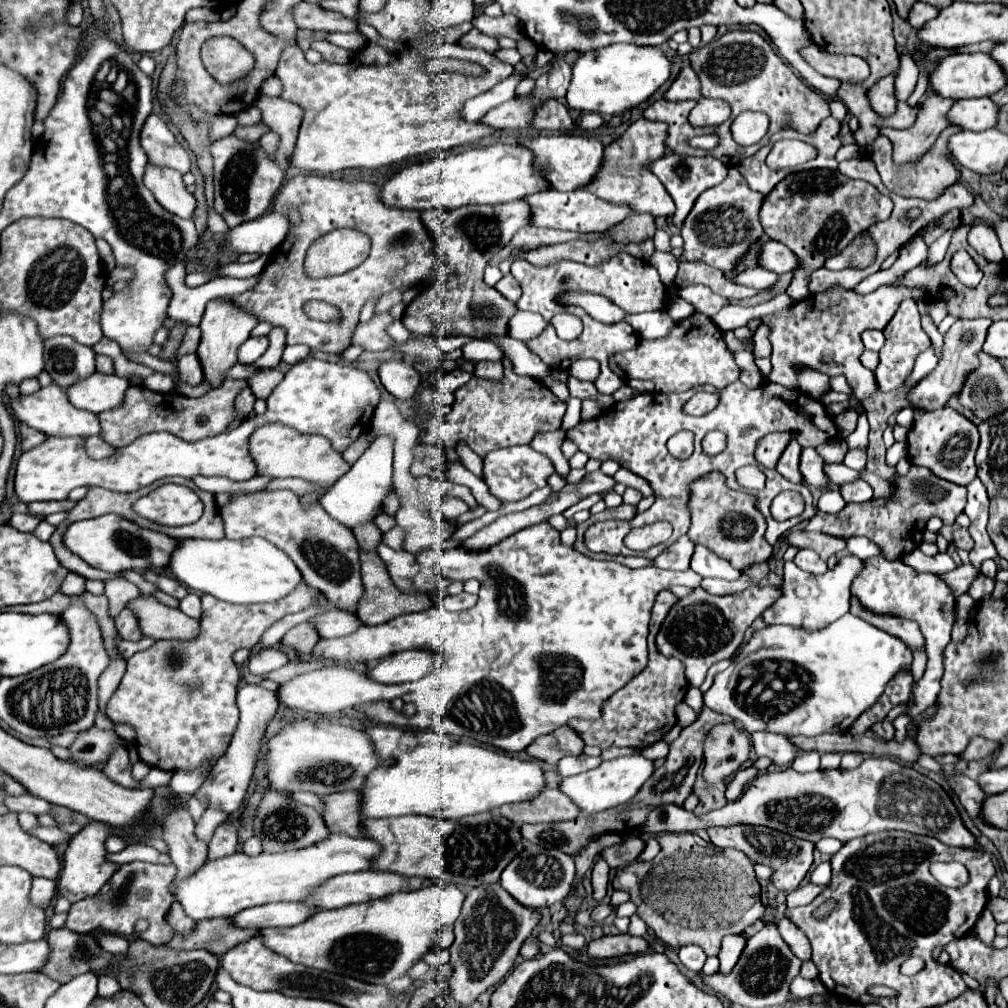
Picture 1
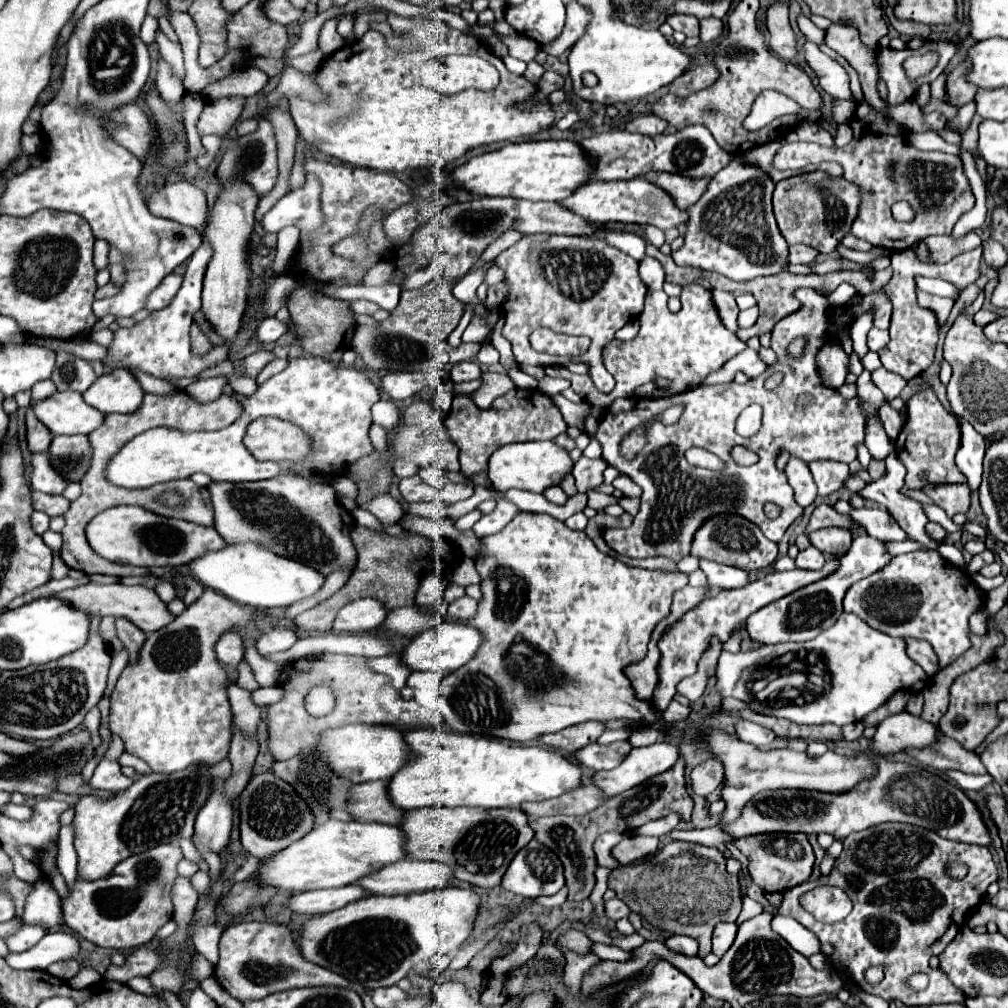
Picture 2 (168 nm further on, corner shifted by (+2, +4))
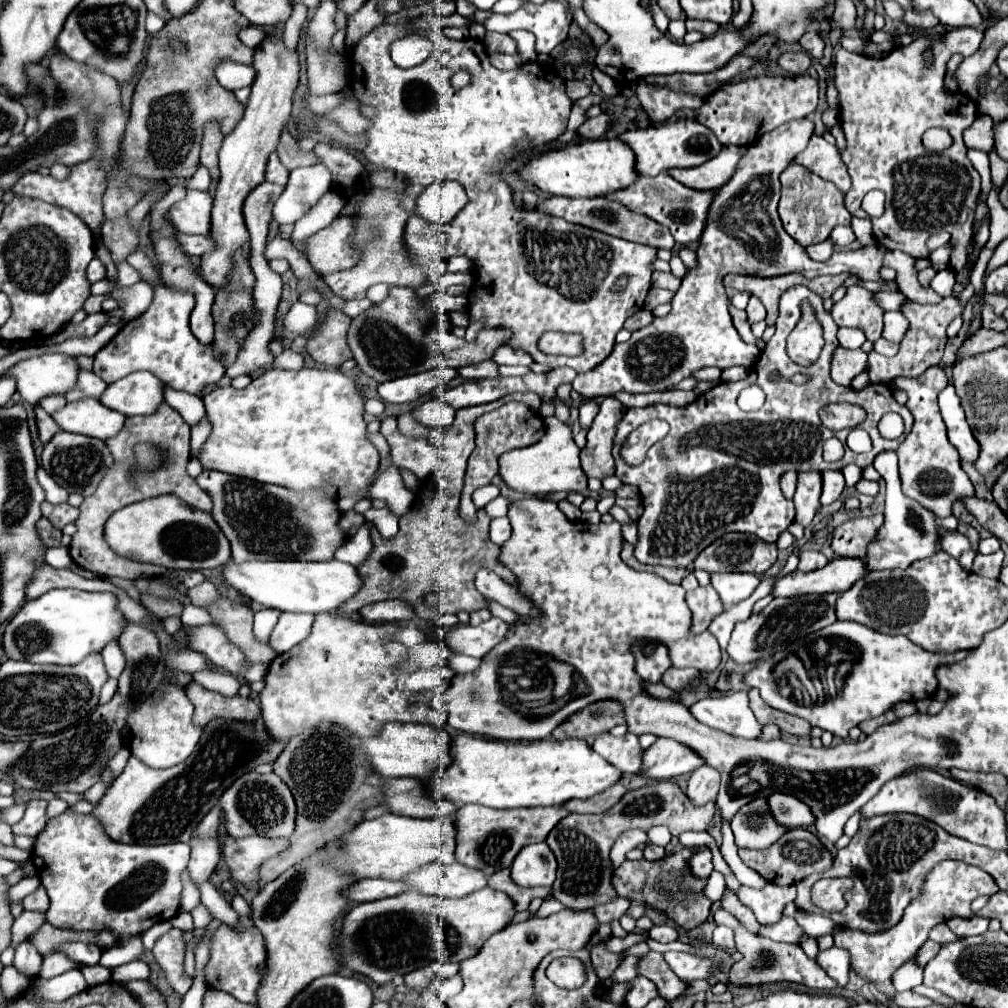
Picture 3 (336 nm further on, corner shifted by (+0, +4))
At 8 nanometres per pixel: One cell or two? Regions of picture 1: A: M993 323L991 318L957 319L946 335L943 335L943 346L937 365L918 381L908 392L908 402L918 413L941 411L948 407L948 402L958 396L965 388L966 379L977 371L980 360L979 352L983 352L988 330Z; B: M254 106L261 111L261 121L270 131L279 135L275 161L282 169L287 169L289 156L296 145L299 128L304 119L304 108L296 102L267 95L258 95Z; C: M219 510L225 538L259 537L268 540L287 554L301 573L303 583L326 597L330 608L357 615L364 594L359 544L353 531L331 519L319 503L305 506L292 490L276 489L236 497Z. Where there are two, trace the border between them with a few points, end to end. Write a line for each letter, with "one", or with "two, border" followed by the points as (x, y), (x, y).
A: one
B: one
C: one

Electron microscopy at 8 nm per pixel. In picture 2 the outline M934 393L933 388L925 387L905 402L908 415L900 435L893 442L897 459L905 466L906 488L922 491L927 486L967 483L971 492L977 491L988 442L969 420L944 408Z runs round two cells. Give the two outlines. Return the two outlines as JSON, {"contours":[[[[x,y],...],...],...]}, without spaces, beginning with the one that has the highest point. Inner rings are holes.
{"contours":[[[[925,387],[905,402],[908,415],[900,435],[893,442],[897,459],[905,466],[905,485],[910,490],[922,491],[927,486],[967,483],[955,463],[960,427],[957,427],[955,415],[942,406],[934,393],[933,388]]],[[[955,416],[957,427],[960,427],[959,448],[955,455],[955,463],[960,472],[967,479],[971,492],[977,491],[981,484],[983,473],[983,458],[988,442],[984,436],[977,432],[970,424],[960,416]]]]}

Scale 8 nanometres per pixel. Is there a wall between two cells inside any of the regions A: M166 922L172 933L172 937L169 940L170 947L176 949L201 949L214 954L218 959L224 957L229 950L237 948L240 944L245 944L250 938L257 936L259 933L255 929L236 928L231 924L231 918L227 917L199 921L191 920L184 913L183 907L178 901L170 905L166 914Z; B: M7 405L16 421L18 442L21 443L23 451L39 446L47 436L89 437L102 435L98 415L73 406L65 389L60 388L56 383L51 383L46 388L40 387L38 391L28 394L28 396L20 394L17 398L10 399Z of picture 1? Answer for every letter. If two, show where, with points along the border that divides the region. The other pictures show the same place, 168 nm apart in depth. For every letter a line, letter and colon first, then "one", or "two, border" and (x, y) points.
A: two, border (197, 921), (192, 932), (172, 935)
B: two, border (17, 424), (19, 422), (25, 423), (47, 435)

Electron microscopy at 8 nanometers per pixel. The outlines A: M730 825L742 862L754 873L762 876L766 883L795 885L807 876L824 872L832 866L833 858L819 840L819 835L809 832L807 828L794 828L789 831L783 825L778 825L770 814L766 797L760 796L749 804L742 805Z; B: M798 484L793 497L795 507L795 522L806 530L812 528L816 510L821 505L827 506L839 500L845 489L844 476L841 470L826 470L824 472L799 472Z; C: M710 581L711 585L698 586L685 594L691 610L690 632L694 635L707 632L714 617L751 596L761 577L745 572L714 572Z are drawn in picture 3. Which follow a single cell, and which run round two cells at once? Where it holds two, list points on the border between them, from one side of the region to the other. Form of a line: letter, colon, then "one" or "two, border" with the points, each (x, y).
A: two, border (788, 830), (767, 847), (759, 849), (739, 848)
B: two, border (821, 472), (819, 497), (821, 504)
C: two, border (711, 584), (718, 596), (725, 607)

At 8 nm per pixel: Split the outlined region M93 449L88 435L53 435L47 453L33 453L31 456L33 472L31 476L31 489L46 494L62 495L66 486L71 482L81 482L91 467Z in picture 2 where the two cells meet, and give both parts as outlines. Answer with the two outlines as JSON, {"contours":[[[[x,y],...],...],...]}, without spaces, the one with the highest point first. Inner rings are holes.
{"contours":[[[[53,435],[47,453],[54,470],[69,483],[81,482],[92,464],[88,435]]],[[[33,453],[31,456],[33,472],[31,476],[31,489],[46,494],[62,495],[69,482],[54,470],[48,453]]]]}

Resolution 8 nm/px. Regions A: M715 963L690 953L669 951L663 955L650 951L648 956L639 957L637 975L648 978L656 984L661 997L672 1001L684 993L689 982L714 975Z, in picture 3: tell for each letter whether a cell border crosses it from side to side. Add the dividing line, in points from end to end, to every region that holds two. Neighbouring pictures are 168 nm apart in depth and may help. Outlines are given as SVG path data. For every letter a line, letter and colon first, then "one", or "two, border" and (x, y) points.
A: two, border (664, 955), (663, 958), (669, 969), (687, 984)

